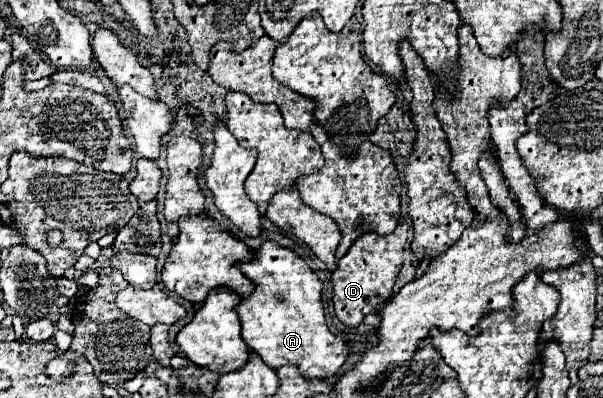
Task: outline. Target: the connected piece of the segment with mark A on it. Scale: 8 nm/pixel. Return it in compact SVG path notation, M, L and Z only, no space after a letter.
M265 241L251 263L241 263L239 269L255 283L251 297L237 305L241 319L241 337L271 369L283 365L299 367L305 379L329 379L337 375L345 363L347 343L335 337L327 323L321 303L321 279L309 265L291 249Z

